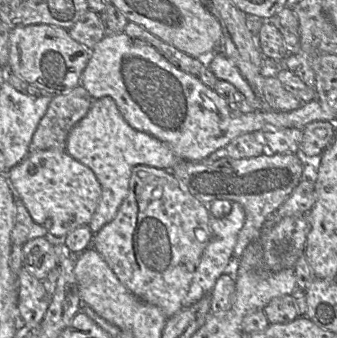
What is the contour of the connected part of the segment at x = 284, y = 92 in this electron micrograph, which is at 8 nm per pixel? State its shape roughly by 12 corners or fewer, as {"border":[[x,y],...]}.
{"border":[[275,75],[255,77],[257,96],[272,110],[292,111],[303,102]]}

